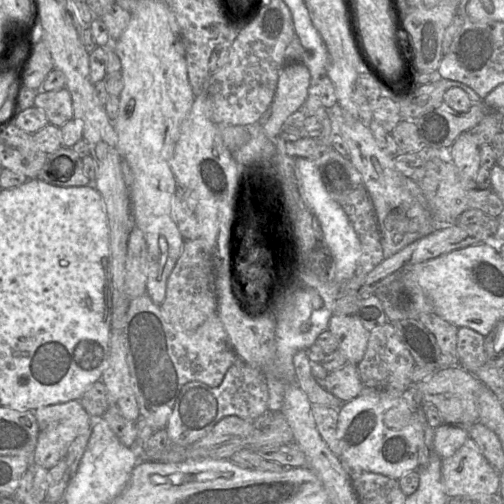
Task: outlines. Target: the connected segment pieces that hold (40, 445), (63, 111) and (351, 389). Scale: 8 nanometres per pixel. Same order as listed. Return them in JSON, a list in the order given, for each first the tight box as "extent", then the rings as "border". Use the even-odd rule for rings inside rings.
[{"extent":[31,400,91,470],"border":[[[79,400],[42,406],[34,410],[38,423],[38,436],[31,461],[49,470],[65,459],[71,443],[86,429],[91,428],[90,416]]]},{"extent":[34,88,73,126],"border":[[[66,88],[58,91],[40,91],[34,99],[34,106],[42,109],[50,124],[63,126],[73,117],[72,100]]]},{"extent":[324,363,363,402],"border":[[[346,363],[343,367],[329,372],[324,388],[341,402],[350,401],[360,395],[363,384],[358,376],[356,365]]]}]

